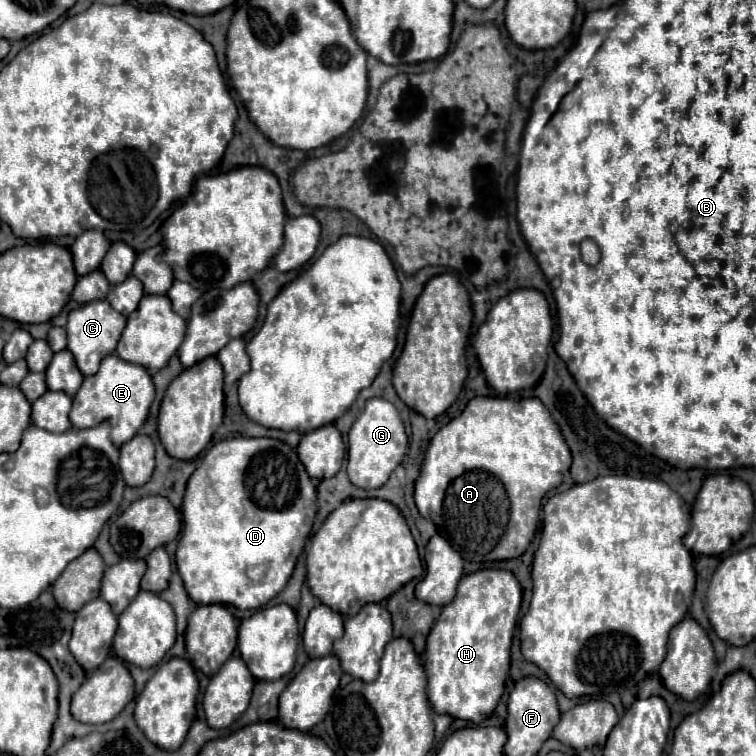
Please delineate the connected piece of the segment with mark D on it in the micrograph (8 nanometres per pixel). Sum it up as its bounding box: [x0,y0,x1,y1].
[175,436,315,610]

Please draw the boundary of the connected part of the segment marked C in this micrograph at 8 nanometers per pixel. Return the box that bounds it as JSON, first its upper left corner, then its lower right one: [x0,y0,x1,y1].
[65,300,125,376]

